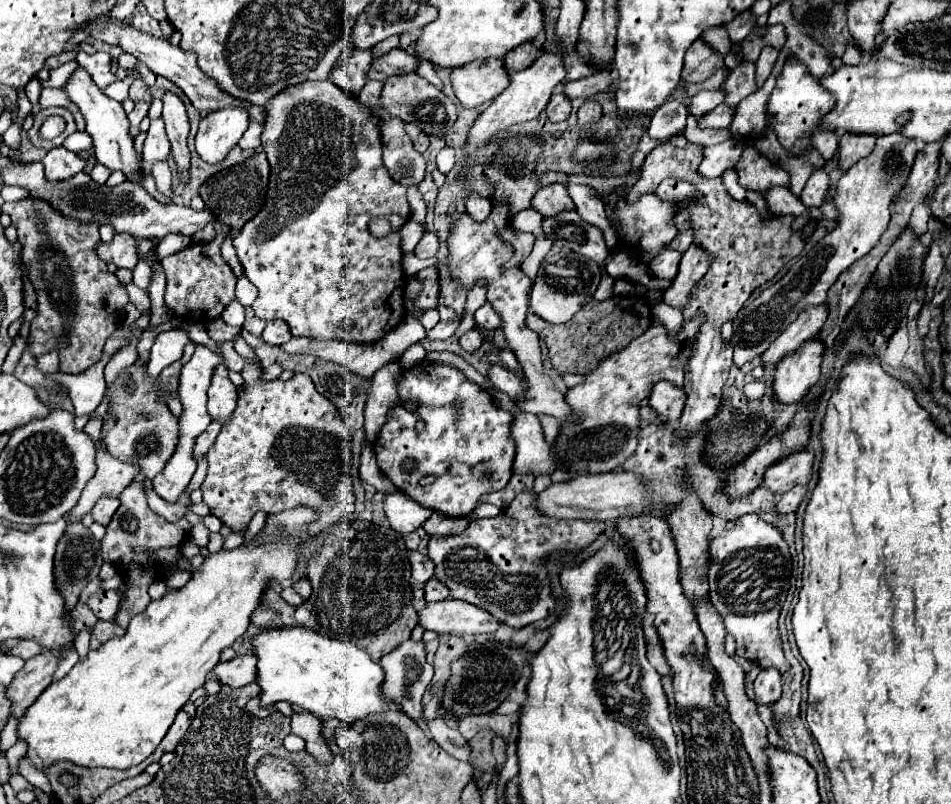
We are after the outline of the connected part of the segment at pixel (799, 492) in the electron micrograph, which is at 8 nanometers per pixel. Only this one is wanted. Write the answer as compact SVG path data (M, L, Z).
M798 485L798 487L790 489L788 493L784 493L784 495L778 497L778 501L776 501L776 511L782 513L782 515L794 513L794 511L798 509L800 501L804 499L804 495L806 495L806 485Z

